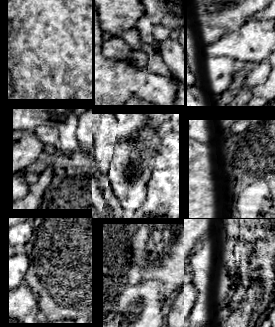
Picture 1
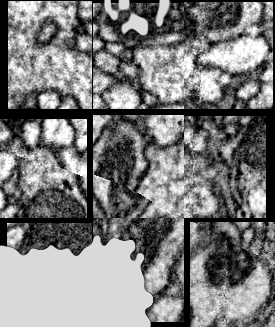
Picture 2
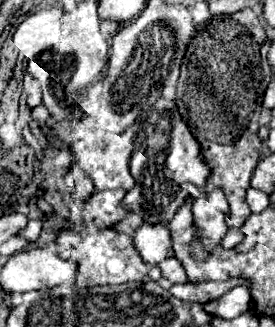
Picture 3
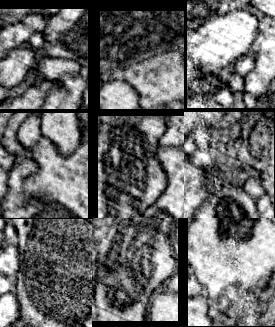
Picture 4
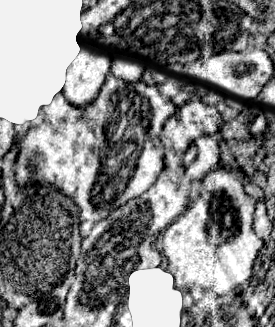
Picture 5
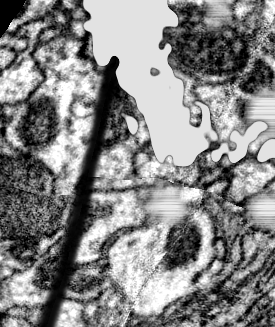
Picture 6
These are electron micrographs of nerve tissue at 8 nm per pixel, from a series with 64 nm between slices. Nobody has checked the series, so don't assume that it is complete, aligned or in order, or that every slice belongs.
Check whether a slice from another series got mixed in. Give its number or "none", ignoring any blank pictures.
none

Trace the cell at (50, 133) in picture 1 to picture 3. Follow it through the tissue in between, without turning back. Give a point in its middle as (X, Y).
(258, 201)

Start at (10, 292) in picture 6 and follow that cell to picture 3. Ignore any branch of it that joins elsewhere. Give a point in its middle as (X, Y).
(145, 55)

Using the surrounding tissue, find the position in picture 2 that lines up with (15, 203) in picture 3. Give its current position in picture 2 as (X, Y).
(250, 129)

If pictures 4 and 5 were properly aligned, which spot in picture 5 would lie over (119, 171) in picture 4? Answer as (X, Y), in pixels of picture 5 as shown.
(118, 146)

